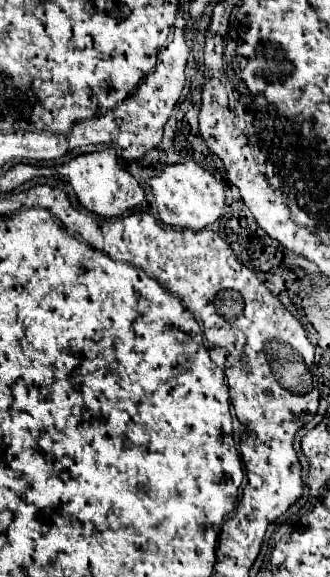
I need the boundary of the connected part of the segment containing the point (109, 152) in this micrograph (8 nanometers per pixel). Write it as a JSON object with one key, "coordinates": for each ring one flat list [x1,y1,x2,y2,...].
{"coordinates":[[106,148,102,152,82,154,70,162,56,167,56,171,68,178,80,204,98,216,114,218,134,206,138,206,140,202,144,202,144,188,136,182,136,178,130,172,120,168,116,152,112,148]]}

